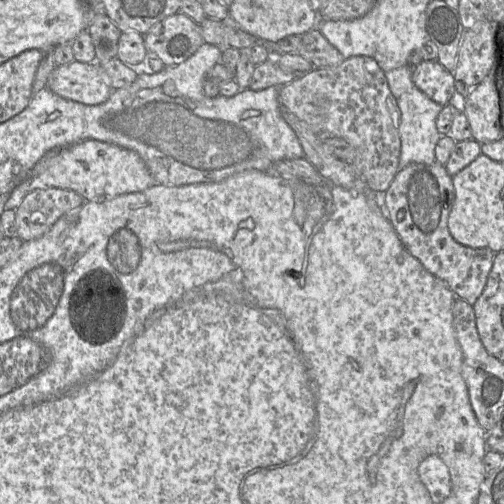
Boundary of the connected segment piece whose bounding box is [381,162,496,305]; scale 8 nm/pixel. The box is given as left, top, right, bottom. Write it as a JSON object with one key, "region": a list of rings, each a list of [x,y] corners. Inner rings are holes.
{"region":[[[410,163],[395,175],[389,188],[381,195],[381,204],[400,240],[408,252],[417,258],[431,274],[443,280],[459,297],[473,305],[482,294],[491,271],[495,252],[489,248],[472,248],[458,243],[448,229],[448,217],[453,206],[455,191],[452,177],[445,165]]]}

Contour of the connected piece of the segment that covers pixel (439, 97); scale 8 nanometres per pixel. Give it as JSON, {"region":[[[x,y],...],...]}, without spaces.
{"region":[[[438,60],[423,61],[412,68],[416,87],[434,102],[445,106],[456,92],[453,73]]]}

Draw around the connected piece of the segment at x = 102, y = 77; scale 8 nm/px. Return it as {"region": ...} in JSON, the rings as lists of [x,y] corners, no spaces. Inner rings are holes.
{"region":[[[54,48],[40,50],[42,51],[42,59],[34,77],[33,94],[46,87],[62,98],[86,105],[98,105],[110,97],[114,90],[111,88],[108,75],[99,63],[82,63],[74,60],[69,64],[57,67],[54,61]]]}

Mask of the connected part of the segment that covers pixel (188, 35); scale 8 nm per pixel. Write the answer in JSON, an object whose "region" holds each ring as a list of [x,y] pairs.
{"region":[[[182,13],[168,16],[144,35],[149,53],[156,54],[166,67],[178,65],[204,44],[200,24]]]}

